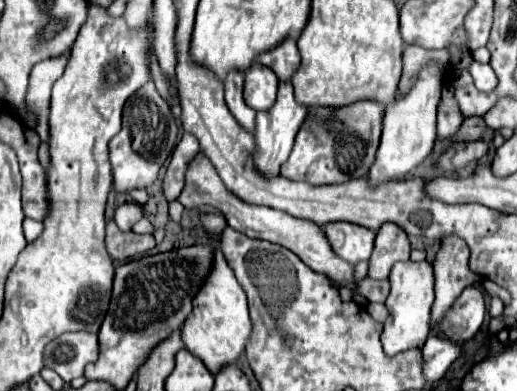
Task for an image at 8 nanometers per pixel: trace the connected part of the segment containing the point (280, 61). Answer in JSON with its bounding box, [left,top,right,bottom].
[258,34,300,80]

